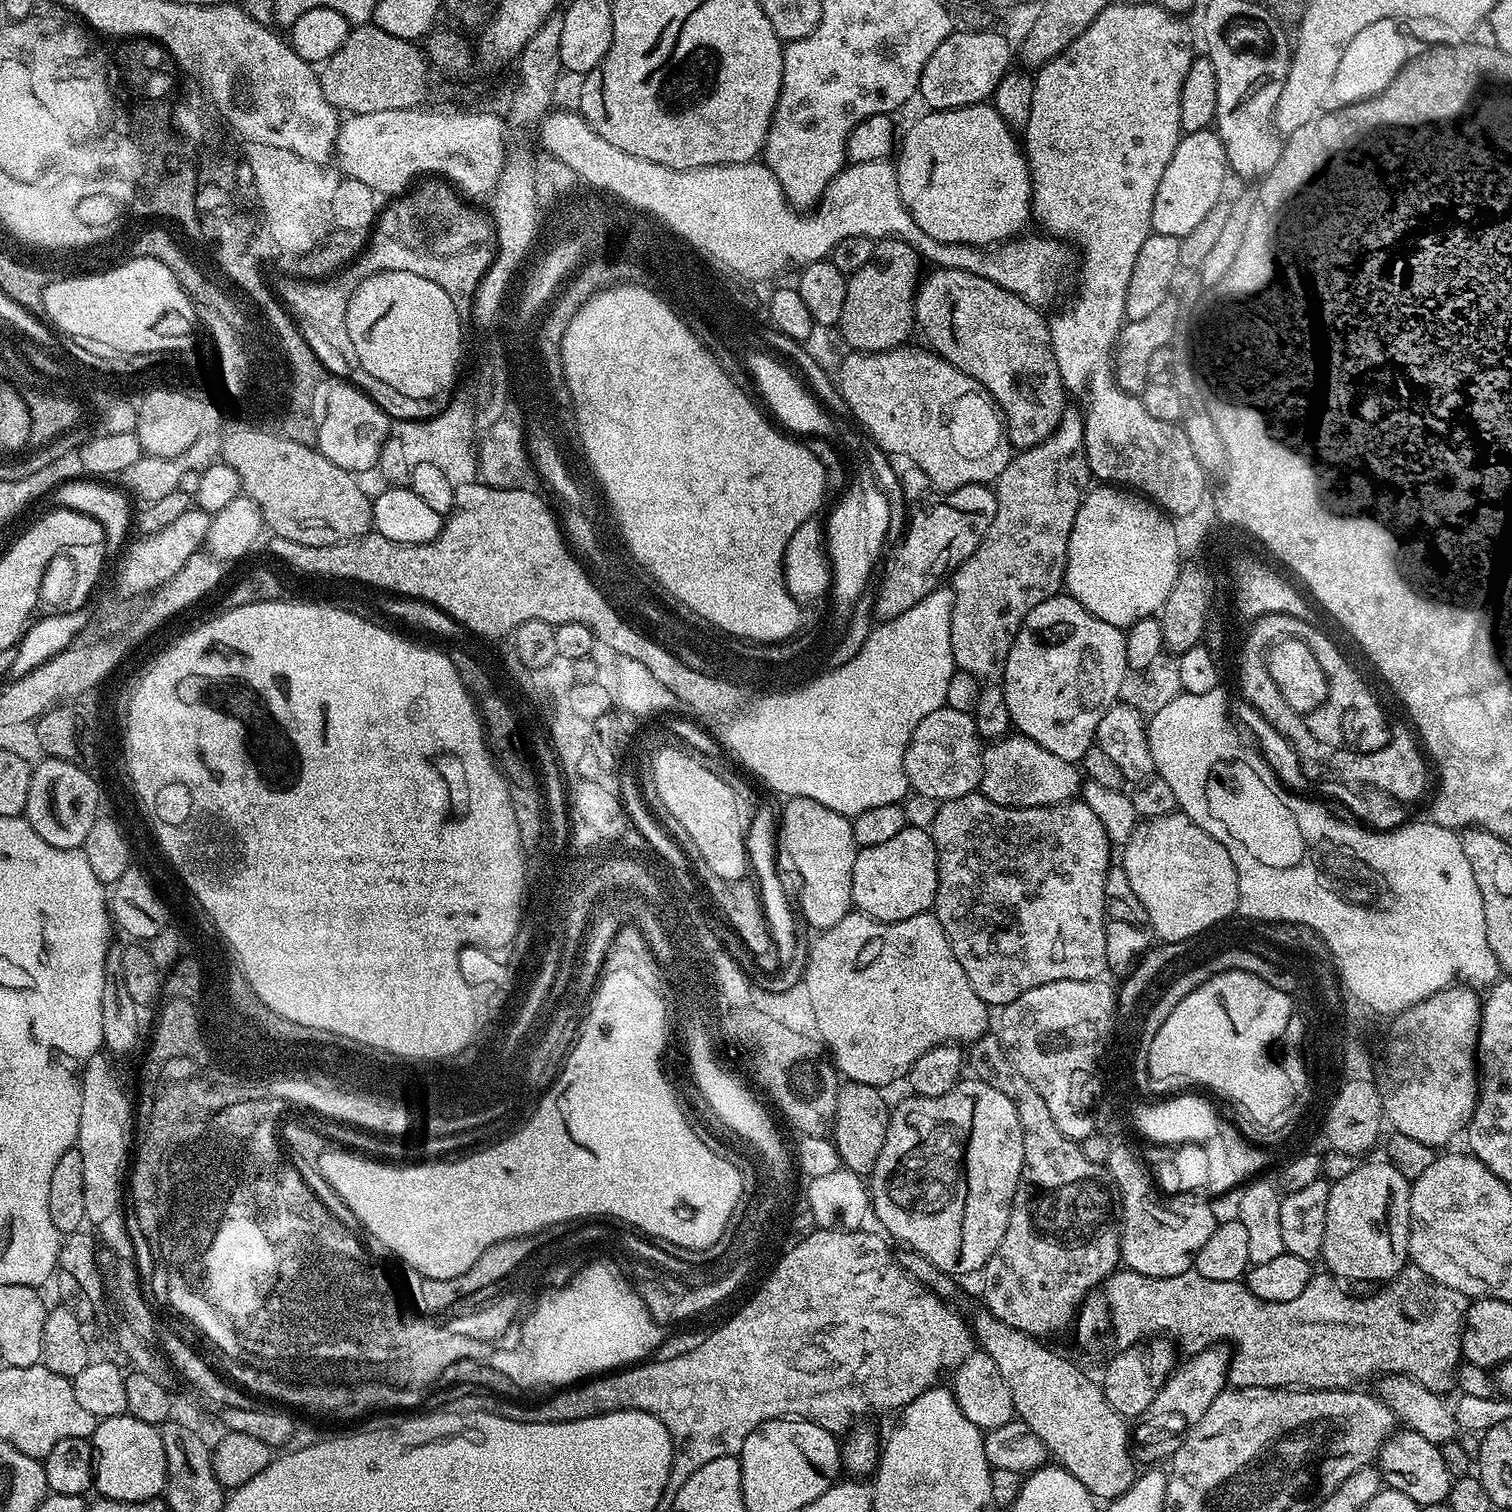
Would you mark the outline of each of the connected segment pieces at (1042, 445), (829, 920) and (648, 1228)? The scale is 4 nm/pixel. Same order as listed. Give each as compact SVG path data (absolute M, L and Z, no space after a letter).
M1068 406L1056 429L1032 448L1017 451L1006 470L1002 470L1000 477L994 481L994 522L990 522L990 530L986 530L974 554L970 554L970 558L966 558L951 573L950 586L954 590L954 610L950 618L952 661L959 671L974 674L974 678L978 678L980 701L974 719L981 741L998 740L1009 735L1013 727L1004 701L1004 663L1026 614L1030 614L1038 602L1061 591L1067 566L1067 542L1080 503L1089 487L1088 480L1090 473L1084 445L1084 413L1079 407Z
M793 796L791 798L785 799L784 803L784 813L780 812L778 816L778 844L784 852L788 855L788 860L790 863L796 867L796 872L800 875L800 908L798 904L798 912L802 917L804 915L804 920L809 924L810 927L816 928L815 930L823 930L834 926L838 922L842 922L842 918L848 915L849 912L853 911L854 905L852 903L852 871L854 870L854 858L858 851L856 843L852 840L852 822L849 817L838 814L834 810L830 810L830 806L822 806L822 802L818 802L814 798L802 798L801 796Z
M613 967L611 971L605 971L599 977L591 993L586 1015L579 1025L578 1035L575 1037L576 1045L573 1046L572 1053L569 1054L568 1061L560 1072L560 1077L551 1081L550 1094L546 1094L544 1104L540 1104L540 1112L534 1112L532 1124L528 1124L528 1128L524 1128L520 1136L509 1134L489 1144L479 1155L461 1155L457 1164L417 1162L414 1166L408 1167L408 1172L395 1172L393 1168L384 1168L378 1164L364 1164L364 1160L355 1160L354 1154L334 1146L323 1149L321 1161L314 1165L315 1171L320 1172L322 1179L328 1180L329 1186L340 1195L341 1202L364 1223L364 1228L369 1232L368 1236L371 1239L378 1239L387 1251L390 1250L398 1259L405 1260L405 1265L409 1269L420 1272L423 1277L450 1279L466 1274L478 1258L482 1257L483 1252L495 1243L519 1236L534 1236L544 1228L553 1227L555 1223L583 1222L589 1218L611 1218L613 1221L643 1232L645 1236L670 1242L676 1250L680 1248L701 1250L710 1247L722 1237L730 1216L734 1214L735 1207L746 1191L746 1185L740 1177L739 1170L726 1157L719 1156L708 1145L707 1139L689 1134L688 1128L680 1128L678 1112L672 1112L672 1100L664 1096L662 1080L656 1080L654 1074L654 1018L661 1016L663 1008L659 1008L655 992L648 989L646 978L637 974L635 967L623 967Z

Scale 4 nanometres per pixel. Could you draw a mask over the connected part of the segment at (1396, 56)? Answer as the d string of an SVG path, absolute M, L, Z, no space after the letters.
M1379 19L1350 40L1343 51L1338 69L1334 72L1331 97L1339 105L1355 104L1356 102L1376 96L1388 88L1390 82L1408 62L1404 54L1404 44L1396 34L1396 28L1390 24L1390 19Z

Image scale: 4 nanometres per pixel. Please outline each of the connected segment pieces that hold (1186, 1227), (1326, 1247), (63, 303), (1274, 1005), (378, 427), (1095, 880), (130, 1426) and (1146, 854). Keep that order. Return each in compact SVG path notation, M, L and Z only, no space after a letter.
M1124 1142L1112 1145L1106 1172L1118 1193L1120 1258L1123 1267L1150 1278L1170 1278L1174 1274L1189 1271L1195 1265L1198 1250L1202 1250L1210 1234L1214 1234L1218 1215L1206 1201L1195 1200L1197 1197L1192 1194L1173 1195L1170 1200L1172 1204L1167 1204L1168 1200L1158 1191L1145 1161L1139 1155L1136 1157L1134 1149L1120 1143Z
M1383 1159L1372 1160L1369 1164L1360 1162L1356 1170L1353 1170L1341 1180L1331 1181L1330 1202L1326 1202L1326 1238L1322 1238L1322 1250L1320 1256L1331 1275L1344 1280L1380 1280L1376 1282L1387 1282L1394 1279L1409 1263L1408 1247L1410 1246L1410 1194L1412 1186L1409 1180L1402 1175L1392 1164Z
M138 257L137 259L140 264L133 264L131 259L125 259L114 269L104 268L103 270L96 270L91 273L93 276L86 276L90 274L71 274L47 285L44 290L43 298L43 309L48 315L47 323L51 325L53 329L59 330L59 328L61 328L66 335L76 340L80 338L92 338L93 341L101 340L105 345L109 346L110 353L112 354L117 354L121 349L124 349L127 354L131 351L147 351L148 349L152 349L154 342L158 344L158 338L156 338L156 336L158 336L160 332L162 332L162 334L164 334L164 332L170 332L170 324L174 324L174 304L178 304L178 298L184 298L184 296L181 296L181 291L184 288L179 284L178 278L172 280L172 277L175 275L174 273L168 276L168 272L164 272L164 268L160 268L163 263L162 261L159 264L152 264L154 260L152 257Z
M1234 972L1220 979L1210 978L1198 986L1192 993L1182 998L1178 1006L1167 1015L1153 1041L1147 1048L1147 1075L1157 1082L1163 1082L1172 1072L1184 1072L1184 1076L1196 1076L1196 1084L1200 1080L1208 1080L1208 1084L1216 1084L1218 1094L1236 1096L1241 1104L1248 1107L1249 1112L1257 1118L1276 1116L1285 1104L1288 1104L1288 1080L1284 1066L1278 1065L1271 1057L1272 1042L1279 1041L1286 1030L1286 1021L1294 1011L1294 1000L1285 1000L1278 992L1273 992L1268 985L1261 984L1259 977L1243 976Z
M336 382L332 400L327 399L328 419L322 433L315 433L314 444L326 459L353 474L368 472L377 467L382 454L382 438L390 438L390 417L359 387Z
M979 791L966 794L962 798L945 800L939 805L936 817L930 823L932 841L938 854L938 886L936 887L936 903L934 915L942 922L942 930L946 930L946 938L954 950L954 958L958 958L962 970L966 970L966 978L970 978L970 986L989 1006L1003 1006L1014 1002L1014 998L1022 998L1026 990L1034 990L1034 986L1042 986L1046 982L1062 982L1063 980L1095 980L1105 975L1106 934L1106 901L1104 887L1108 870L1113 863L1114 845L1108 839L1102 822L1094 815L1094 810L1084 804L1083 799L1068 800L1064 804L1051 804L1037 808L1007 808L998 806L980 795Z
M127 1414L111 1416L100 1420L90 1437L92 1454L94 1457L94 1488L103 1499L117 1500L118 1502L142 1502L155 1500L163 1493L165 1484L168 1483L166 1474L166 1450L162 1450L162 1438L159 1427L147 1424L138 1418Z
M1183 812L1140 820L1122 852L1130 890L1134 890L1137 905L1144 909L1153 933L1163 943L1191 941L1192 936L1202 935L1227 916L1237 915L1240 891L1230 854Z

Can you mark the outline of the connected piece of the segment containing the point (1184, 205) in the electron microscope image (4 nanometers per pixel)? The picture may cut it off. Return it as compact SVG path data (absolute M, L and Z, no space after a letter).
M1203 128L1197 132L1181 135L1178 146L1174 150L1174 158L1170 158L1170 166L1166 166L1166 174L1162 174L1162 182L1158 182L1158 190L1154 194L1152 207L1152 230L1158 236L1175 236L1181 238L1190 234L1206 217L1211 208L1220 201L1224 188L1224 175L1229 175L1228 159L1224 153L1224 144L1215 131Z

